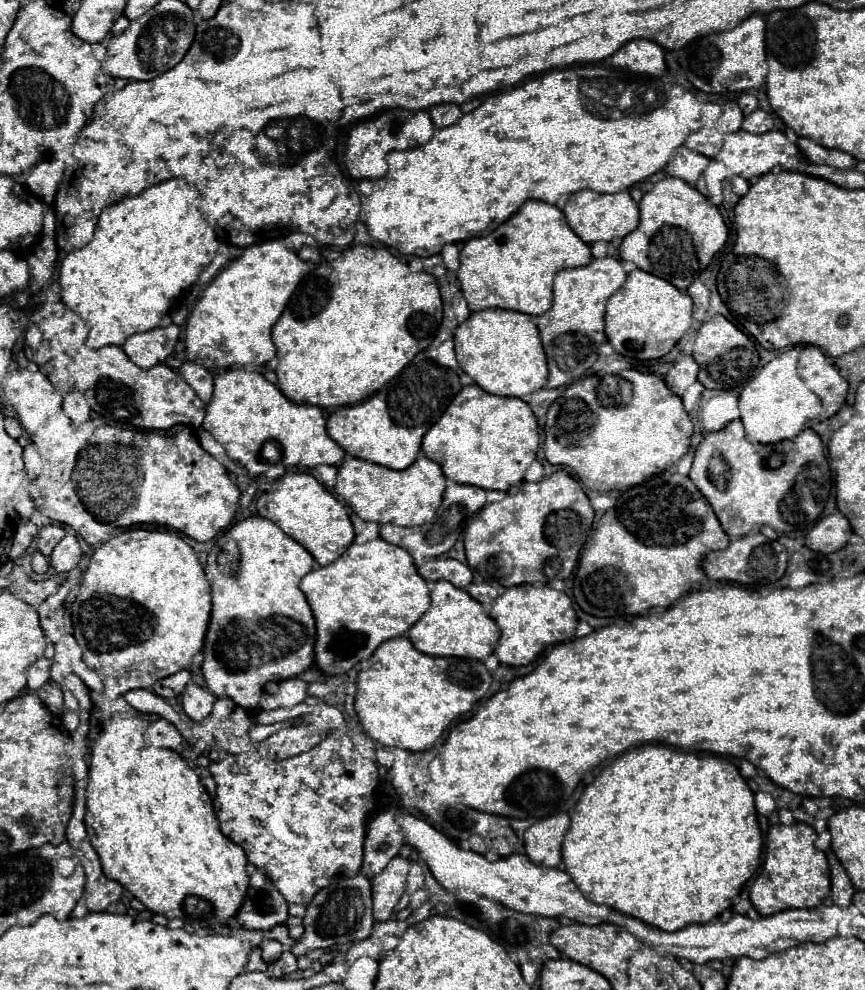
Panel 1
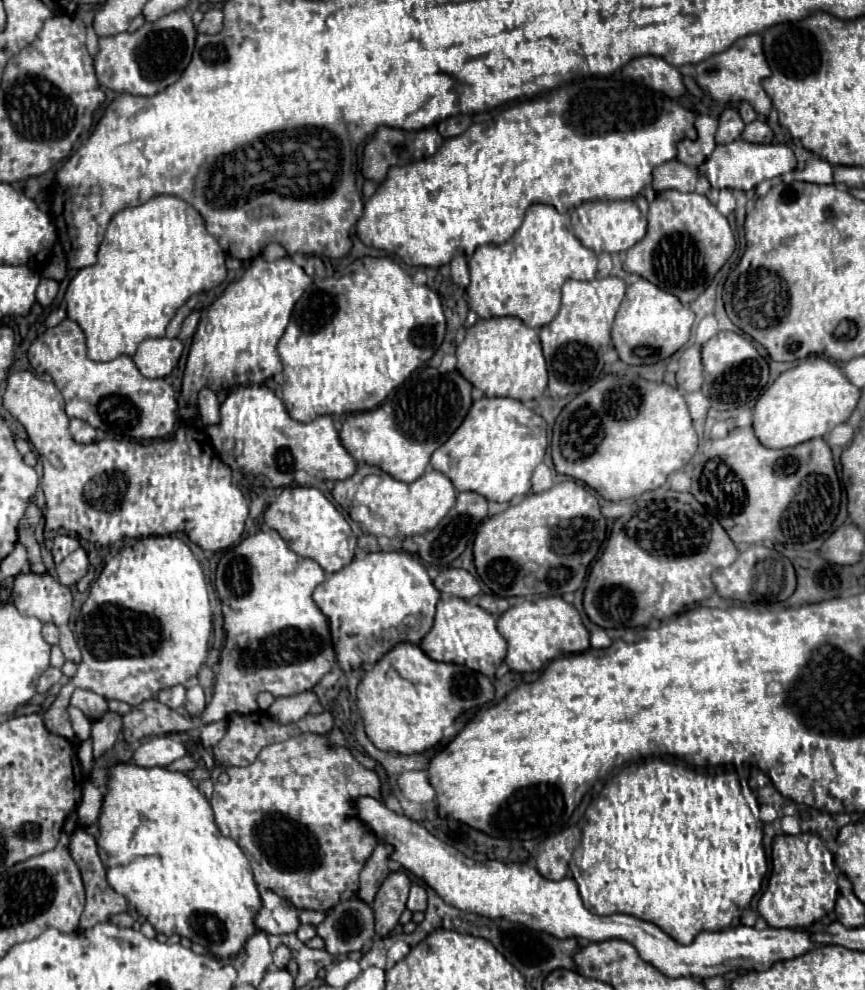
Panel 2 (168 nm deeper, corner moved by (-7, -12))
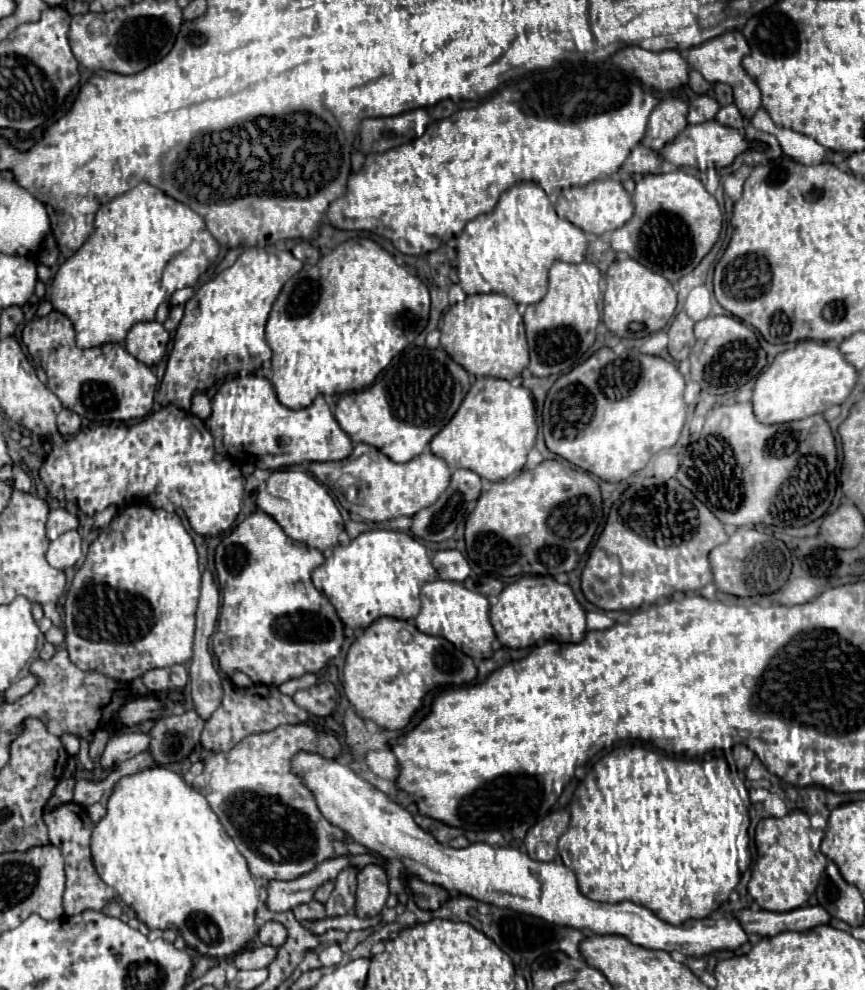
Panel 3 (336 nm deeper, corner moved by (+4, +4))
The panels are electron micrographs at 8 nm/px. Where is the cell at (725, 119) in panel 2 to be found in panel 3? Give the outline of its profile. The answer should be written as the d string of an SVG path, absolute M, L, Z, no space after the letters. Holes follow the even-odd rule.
M698 96L696 100L690 102L690 110L688 110L688 124L702 124L708 122L716 116L716 112L720 110L720 104L716 104L716 100L712 96Z

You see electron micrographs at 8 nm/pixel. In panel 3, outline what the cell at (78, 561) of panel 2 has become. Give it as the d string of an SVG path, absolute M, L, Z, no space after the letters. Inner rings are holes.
M70 530L70 532L62 534L60 538L56 538L54 542L50 542L50 548L46 552L48 564L58 570L66 570L66 568L74 566L80 556L82 556L80 534L76 530Z

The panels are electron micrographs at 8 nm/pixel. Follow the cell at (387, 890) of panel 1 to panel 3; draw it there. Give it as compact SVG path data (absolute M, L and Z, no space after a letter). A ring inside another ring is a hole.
M370 864L358 872L358 890L356 890L356 916L372 918L378 916L388 898L388 876L382 866Z

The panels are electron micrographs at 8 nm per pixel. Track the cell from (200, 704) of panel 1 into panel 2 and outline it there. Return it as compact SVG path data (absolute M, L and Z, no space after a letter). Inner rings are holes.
M191 686L187 690L187 700L185 700L185 708L189 712L189 716L201 716L203 710L205 710L205 696L203 696L203 690L201 686Z

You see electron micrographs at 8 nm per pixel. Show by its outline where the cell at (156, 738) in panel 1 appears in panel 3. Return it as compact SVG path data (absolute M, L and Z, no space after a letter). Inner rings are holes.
M124 732L108 740L106 750L100 756L100 766L108 772L116 762L134 758L136 754L144 752L150 744L150 736L144 732Z

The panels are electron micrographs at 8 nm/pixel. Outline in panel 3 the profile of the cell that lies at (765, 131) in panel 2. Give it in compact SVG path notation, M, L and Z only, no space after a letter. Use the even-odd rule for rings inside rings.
M734 104L722 106L718 110L718 114L714 116L714 120L724 126L730 126L730 128L744 128L744 118L740 116L740 110Z

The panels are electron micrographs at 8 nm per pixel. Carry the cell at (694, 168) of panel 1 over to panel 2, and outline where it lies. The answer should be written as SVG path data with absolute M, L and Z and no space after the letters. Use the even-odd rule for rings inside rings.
M671 160L659 168L655 168L653 188L655 190L679 190L679 192L695 192L695 184L699 180L697 168L691 168L679 160Z

